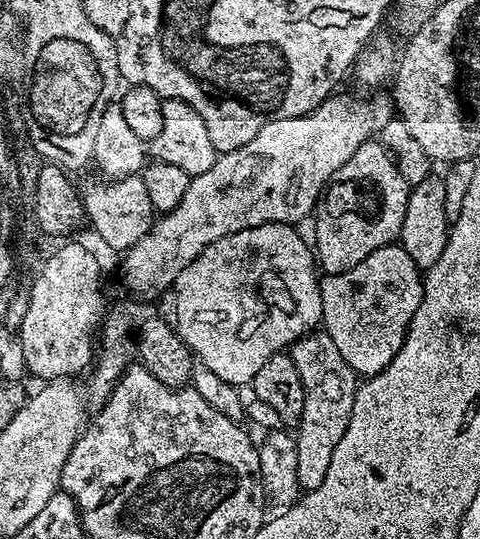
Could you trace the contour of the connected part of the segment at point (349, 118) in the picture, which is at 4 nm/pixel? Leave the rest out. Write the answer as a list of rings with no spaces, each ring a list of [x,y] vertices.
[[[331,96],[325,98],[310,114],[296,116],[295,118],[285,118],[284,120],[272,120],[268,124],[264,124],[264,128],[260,128],[260,132],[256,132],[256,136],[252,136],[252,140],[248,140],[248,144],[244,144],[244,148],[236,148],[227,154],[219,154],[218,159],[212,164],[212,168],[208,168],[208,172],[200,172],[193,175],[188,184],[187,192],[180,200],[180,204],[177,204],[174,210],[163,213],[155,221],[154,225],[151,226],[149,233],[144,235],[137,244],[125,251],[123,258],[126,259],[122,262],[122,282],[134,293],[131,295],[138,300],[151,300],[150,298],[160,297],[165,290],[167,293],[173,287],[175,280],[180,276],[180,272],[184,272],[184,268],[188,268],[188,264],[192,264],[192,260],[196,260],[196,256],[200,256],[200,252],[204,252],[204,248],[208,248],[213,242],[220,240],[224,236],[232,236],[236,232],[244,232],[248,228],[256,228],[260,224],[268,224],[269,222],[298,224],[301,218],[308,217],[307,219],[309,219],[315,213],[316,207],[330,179],[333,178],[336,171],[356,152],[356,148],[360,148],[364,143],[380,135],[385,125],[392,119],[392,102],[389,97],[374,98],[371,102],[365,102],[362,98],[338,97]]]

